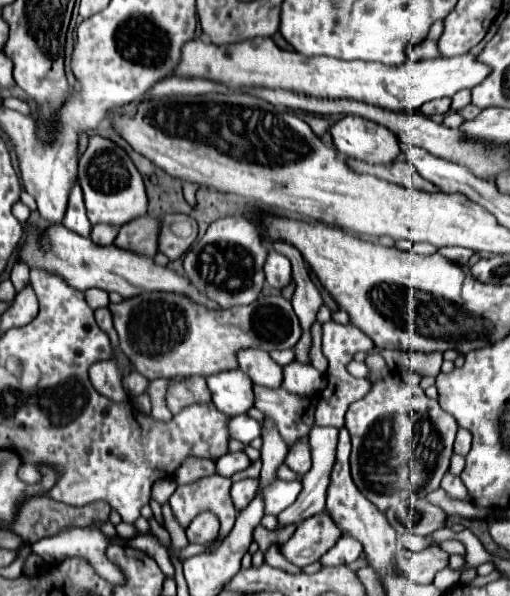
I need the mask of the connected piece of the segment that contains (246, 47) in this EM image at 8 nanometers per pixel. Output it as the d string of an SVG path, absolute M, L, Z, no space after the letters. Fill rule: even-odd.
M199 38L183 46L181 64L175 74L211 78L227 86L267 86L285 88L317 98L353 98L387 110L419 110L421 104L445 96L453 96L463 88L475 88L487 74L491 66L477 60L477 54L467 52L451 58L433 58L421 62L405 62L401 66L385 66L381 62L365 60L339 60L327 56L303 56L297 52L281 50L271 38L255 38L227 46L215 46Z

